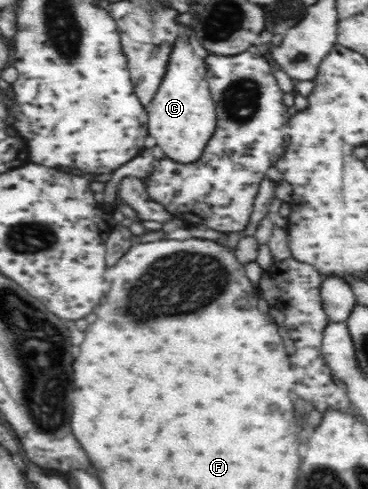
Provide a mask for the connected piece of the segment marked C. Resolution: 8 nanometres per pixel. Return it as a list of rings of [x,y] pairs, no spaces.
[[[180,36],[180,42],[173,46],[170,60],[167,64],[167,72],[152,99],[152,102],[145,107],[148,113],[148,131],[149,139],[152,144],[158,144],[164,154],[168,154],[167,158],[173,162],[192,164],[199,160],[200,155],[207,145],[208,140],[214,135],[217,123],[217,114],[215,104],[209,91],[209,84],[205,70],[205,57],[196,53],[194,45],[188,41],[188,36]]]

